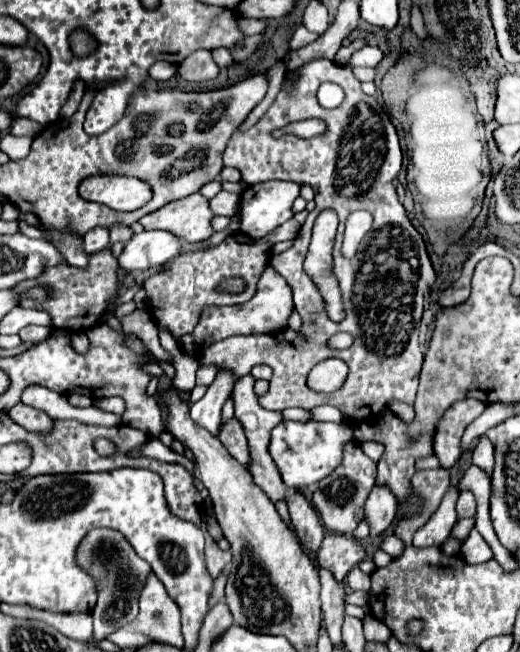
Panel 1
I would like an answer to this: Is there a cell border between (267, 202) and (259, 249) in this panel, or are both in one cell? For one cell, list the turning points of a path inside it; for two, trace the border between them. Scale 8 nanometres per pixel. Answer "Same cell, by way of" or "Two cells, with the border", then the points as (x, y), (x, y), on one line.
Two cells, with the border (240, 231), (247, 234), (247, 237), (260, 239), (294, 217)

